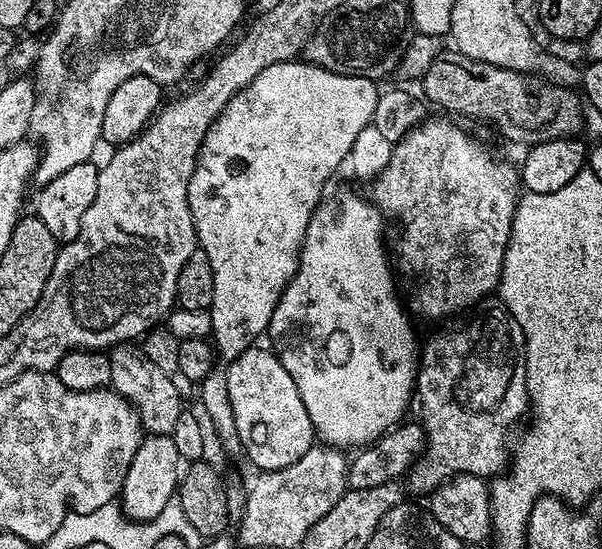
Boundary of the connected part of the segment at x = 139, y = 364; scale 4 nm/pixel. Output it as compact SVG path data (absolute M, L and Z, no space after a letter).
M132 343L117 345L108 353L110 359L111 388L121 393L130 401L140 416L140 424L149 434L171 434L174 423L178 423L178 415L182 411L180 397L182 390L174 387L174 383L150 359L144 356L143 348Z

